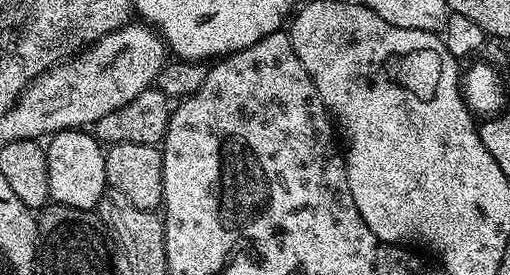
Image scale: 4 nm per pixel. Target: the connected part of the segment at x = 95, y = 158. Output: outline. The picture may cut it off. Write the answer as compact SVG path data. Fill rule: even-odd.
M64 129L51 134L44 154L50 183L49 198L55 204L85 211L95 210L108 184L106 179L105 146L91 132L84 129Z

